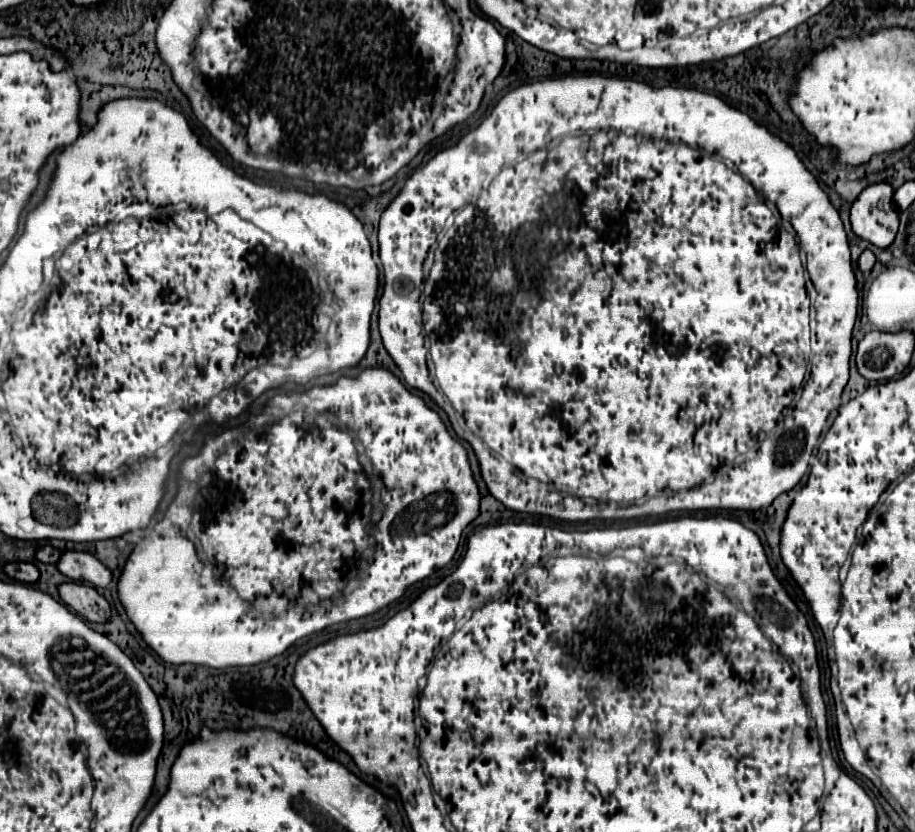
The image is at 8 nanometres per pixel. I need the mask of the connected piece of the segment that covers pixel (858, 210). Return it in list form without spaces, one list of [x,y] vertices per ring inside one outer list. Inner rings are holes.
[[[886,183],[864,189],[850,209],[852,231],[878,249],[892,245],[898,231],[898,211],[892,205],[892,187]]]

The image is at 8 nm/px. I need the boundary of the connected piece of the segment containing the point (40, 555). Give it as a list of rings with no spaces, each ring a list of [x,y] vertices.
[[[52,545],[40,547],[40,549],[36,551],[36,559],[38,559],[38,561],[44,561],[44,563],[56,563],[58,557],[60,557],[60,551],[54,549]]]

